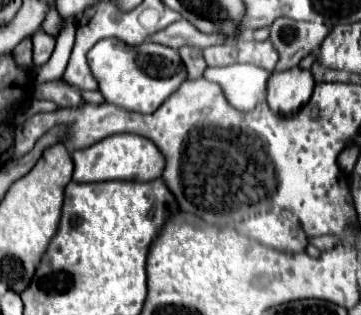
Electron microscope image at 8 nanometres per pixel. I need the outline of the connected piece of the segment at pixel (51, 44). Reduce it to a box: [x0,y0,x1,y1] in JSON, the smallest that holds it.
[33,32,55,66]

